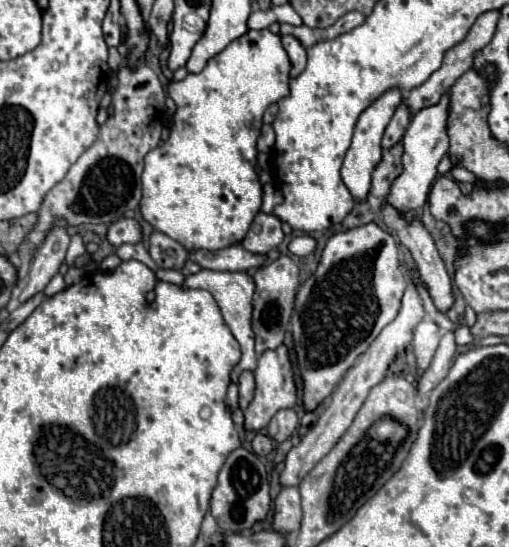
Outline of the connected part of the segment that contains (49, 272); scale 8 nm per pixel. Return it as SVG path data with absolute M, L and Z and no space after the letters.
M56 226L48 232L46 240L42 242L42 246L38 248L38 252L32 260L28 282L26 282L24 290L20 292L20 296L18 296L18 302L30 300L34 294L42 292L48 286L52 276L58 274L60 266L64 264L68 244L70 244L70 236L64 228Z

